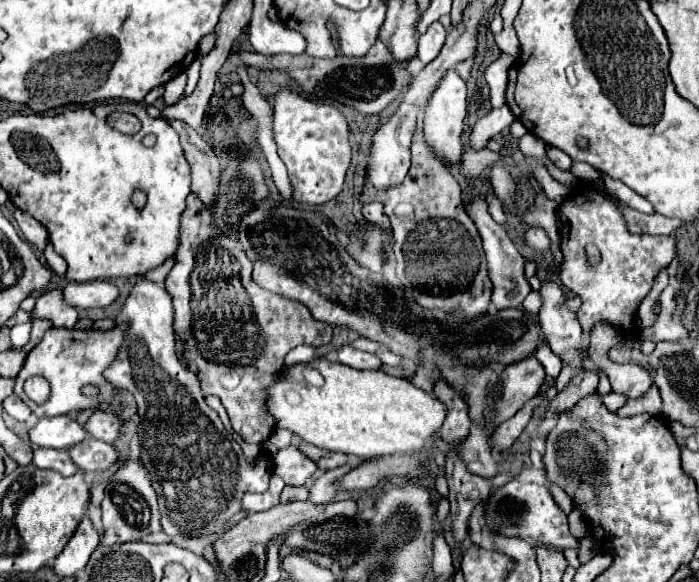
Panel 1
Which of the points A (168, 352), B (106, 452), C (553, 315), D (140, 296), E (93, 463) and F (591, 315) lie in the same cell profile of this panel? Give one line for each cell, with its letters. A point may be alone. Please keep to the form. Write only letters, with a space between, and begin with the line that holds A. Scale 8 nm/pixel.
A D
B E
C
F

